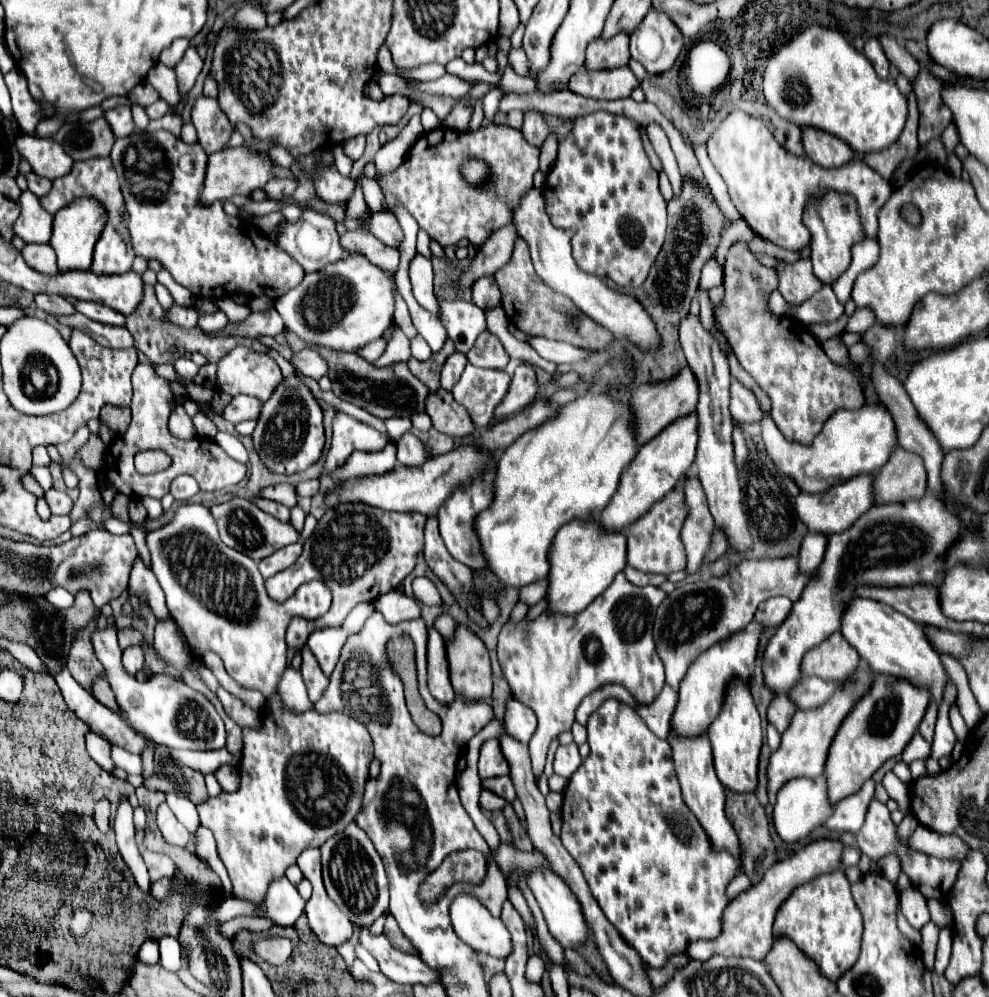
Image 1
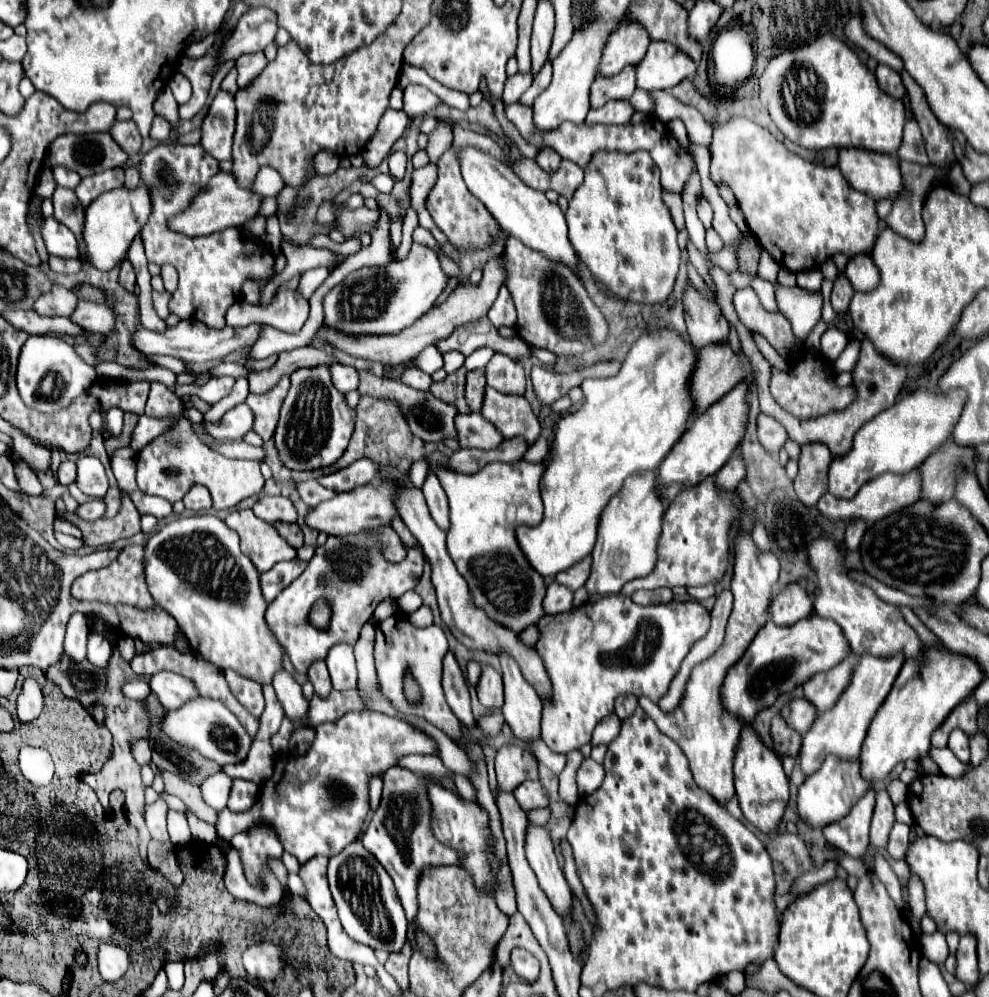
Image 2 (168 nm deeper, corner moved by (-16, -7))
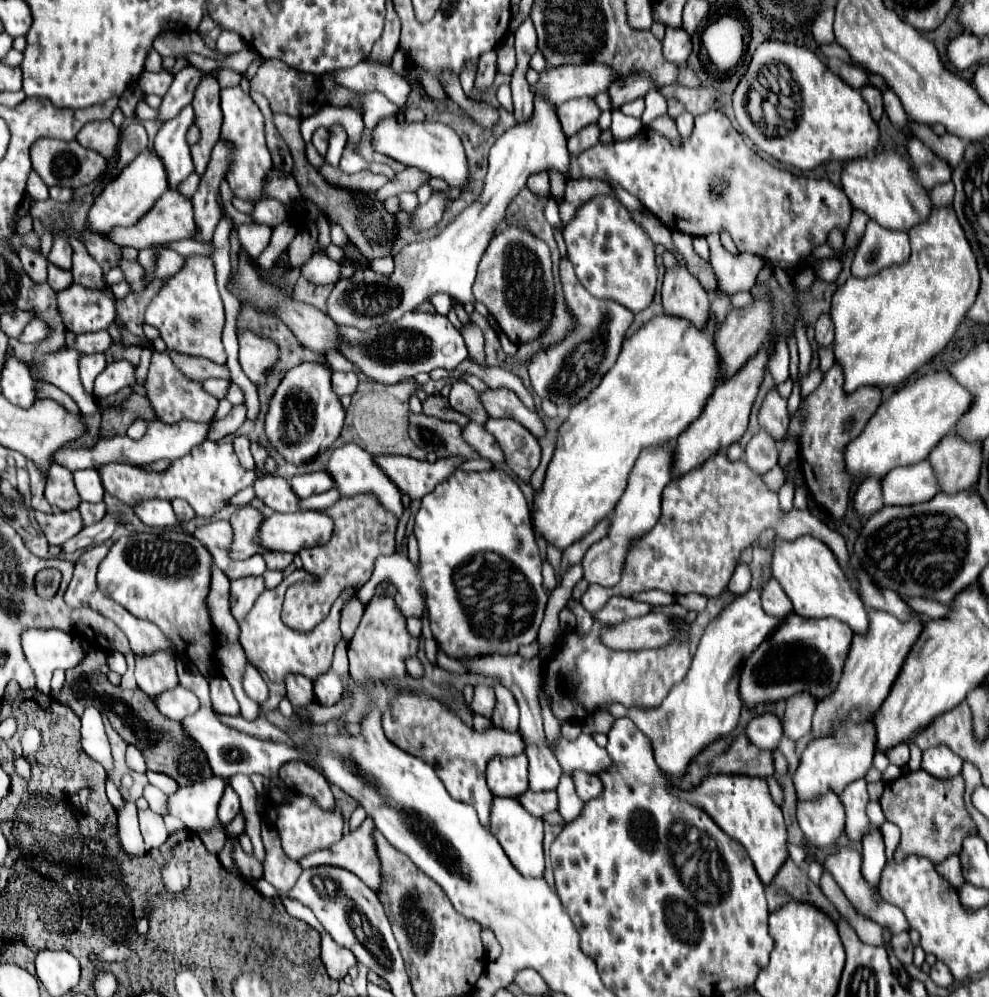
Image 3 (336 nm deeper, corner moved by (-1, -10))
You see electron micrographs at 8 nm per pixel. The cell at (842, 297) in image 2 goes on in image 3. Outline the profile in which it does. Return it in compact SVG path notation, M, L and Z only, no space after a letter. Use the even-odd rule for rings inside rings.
M823 314L815 324L815 340L819 346L829 346L833 342L833 322L829 314Z

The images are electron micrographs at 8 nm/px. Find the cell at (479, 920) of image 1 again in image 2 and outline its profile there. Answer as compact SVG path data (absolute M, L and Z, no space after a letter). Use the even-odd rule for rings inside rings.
M514 947L510 953L510 967L526 981L536 981L540 965L538 959L534 955L530 955L526 949L522 947Z

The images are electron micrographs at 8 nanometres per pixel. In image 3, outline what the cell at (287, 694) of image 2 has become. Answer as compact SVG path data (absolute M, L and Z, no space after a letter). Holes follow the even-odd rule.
M247 666L245 668L245 680L243 680L243 688L245 688L245 694L249 694L251 698L259 698L259 702L265 702L267 696L269 696L269 690L267 690L267 684L263 680L263 676L259 674L259 670L255 670L253 666Z

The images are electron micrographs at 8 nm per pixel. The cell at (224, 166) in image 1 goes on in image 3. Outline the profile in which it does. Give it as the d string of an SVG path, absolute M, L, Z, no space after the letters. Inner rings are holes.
M167 190L153 208L133 226L117 226L117 230L109 230L109 234L103 234L103 238L111 240L113 244L121 248L149 248L153 244L165 244L165 242L177 242L191 238L195 234L195 222L193 222L193 204L191 200L183 198L177 190Z

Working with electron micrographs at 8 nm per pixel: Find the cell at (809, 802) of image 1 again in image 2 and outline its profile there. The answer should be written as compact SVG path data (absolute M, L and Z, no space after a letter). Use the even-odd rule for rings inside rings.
M830 755L824 761L824 765L798 787L798 801L796 801L798 803L798 817L804 823L808 823L808 827L822 829L828 823L834 823L836 819L842 819L844 815L848 815L848 811L854 807L854 803L868 789L870 789L870 785L866 779L862 779L858 761L846 763L846 761L840 761L834 755Z

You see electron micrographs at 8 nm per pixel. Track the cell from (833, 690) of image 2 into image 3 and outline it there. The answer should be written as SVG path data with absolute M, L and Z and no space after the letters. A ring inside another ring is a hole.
M795 694L787 700L787 712L783 716L783 734L791 740L799 740L811 730L811 720L813 720L813 710L815 710L815 700L807 694Z

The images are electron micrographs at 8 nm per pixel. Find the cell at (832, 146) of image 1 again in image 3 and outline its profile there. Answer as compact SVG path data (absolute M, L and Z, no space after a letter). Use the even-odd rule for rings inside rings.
M885 150L873 160L851 160L843 170L841 182L843 192L847 194L851 204L885 228L911 230L913 226L925 222L929 218L929 210L933 208L929 190L921 186L921 182L909 166L909 160L897 150Z

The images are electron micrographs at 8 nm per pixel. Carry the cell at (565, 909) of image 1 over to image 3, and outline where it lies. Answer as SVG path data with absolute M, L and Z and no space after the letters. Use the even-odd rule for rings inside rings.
M493 798L491 806L491 834L499 840L511 864L527 878L543 878L543 820L531 816L517 798Z

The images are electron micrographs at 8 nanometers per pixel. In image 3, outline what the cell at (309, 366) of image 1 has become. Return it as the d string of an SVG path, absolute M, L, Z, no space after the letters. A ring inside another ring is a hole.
M333 372L333 390L337 396L353 394L357 390L357 374L355 372Z

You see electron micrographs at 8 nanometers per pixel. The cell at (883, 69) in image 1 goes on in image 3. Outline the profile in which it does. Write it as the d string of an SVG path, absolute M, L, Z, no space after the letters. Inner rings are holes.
M865 86L865 88L861 90L861 96L863 96L863 98L865 98L865 102L869 104L873 120L875 120L875 122L879 122L879 120L881 120L881 116L883 116L883 102L881 102L881 92L879 92L875 86Z

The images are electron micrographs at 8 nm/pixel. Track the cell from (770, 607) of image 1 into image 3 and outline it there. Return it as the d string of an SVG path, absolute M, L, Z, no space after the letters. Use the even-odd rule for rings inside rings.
M769 578L767 584L761 588L761 604L767 614L779 618L785 618L789 610L793 610L791 600L787 598L787 594L783 592L781 584L775 578Z

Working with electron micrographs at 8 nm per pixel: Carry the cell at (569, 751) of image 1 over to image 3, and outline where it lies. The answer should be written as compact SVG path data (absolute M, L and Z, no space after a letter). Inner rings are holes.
M577 772L577 774L573 774L573 780L575 780L575 788L577 788L577 794L581 800L589 802L589 800L597 798L597 794L601 794L603 784L601 784L599 776Z

